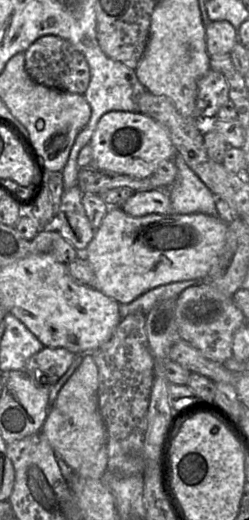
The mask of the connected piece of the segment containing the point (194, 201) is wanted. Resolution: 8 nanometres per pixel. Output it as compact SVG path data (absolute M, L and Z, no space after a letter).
M176 154L172 161L174 162L174 164L177 167L177 175L176 178L174 180L174 182L167 188L161 188L161 189L166 189L165 191L168 193L168 196L170 198L170 202L171 202L171 208L172 208L172 214L192 214L192 213L203 213L203 214L208 214L208 215L217 215L217 211L216 211L216 196L213 195L213 193L206 187L206 185L199 179L199 177L189 168L189 166L185 163L185 161L183 160L182 156L180 154Z

